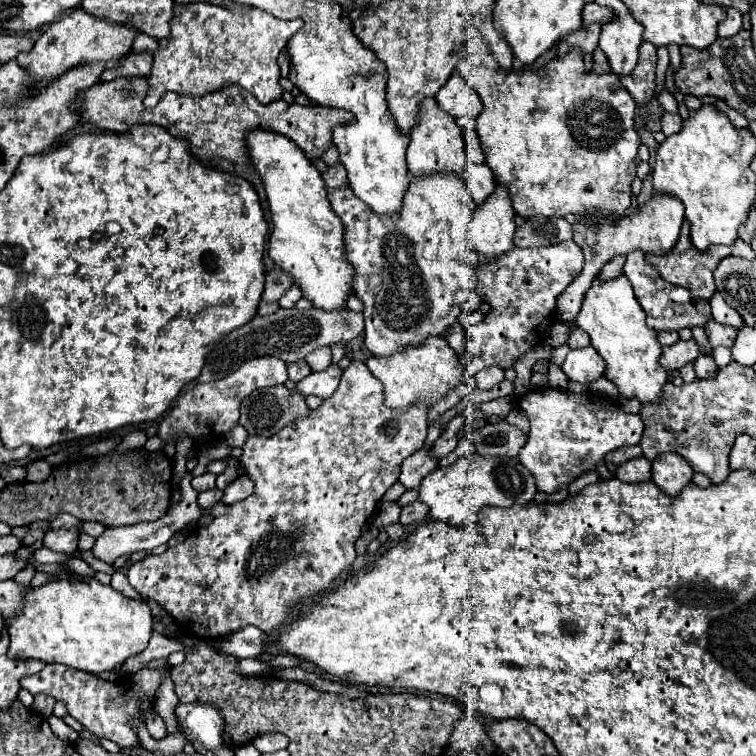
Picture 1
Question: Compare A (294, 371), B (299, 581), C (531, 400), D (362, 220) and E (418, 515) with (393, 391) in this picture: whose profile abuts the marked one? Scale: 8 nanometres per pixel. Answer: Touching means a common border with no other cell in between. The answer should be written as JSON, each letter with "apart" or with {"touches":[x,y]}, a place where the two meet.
{"A":"apart","B":{"touches":[383,392]},"C":"apart","D":{"touches":[407,346]},"E":"apart"}

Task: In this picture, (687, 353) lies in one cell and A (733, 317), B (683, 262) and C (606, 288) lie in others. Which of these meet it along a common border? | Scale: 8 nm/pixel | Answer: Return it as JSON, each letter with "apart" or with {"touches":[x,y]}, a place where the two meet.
{"A":"apart","B":"apart","C":{"touches":[662,363]}}

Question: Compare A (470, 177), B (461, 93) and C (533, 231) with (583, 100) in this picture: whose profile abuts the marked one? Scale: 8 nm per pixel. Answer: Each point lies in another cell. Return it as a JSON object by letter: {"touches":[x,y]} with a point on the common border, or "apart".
{"A":{"touches":[492,172]},"B":{"touches":[473,89]},"C":{"touches":[545,217]}}

